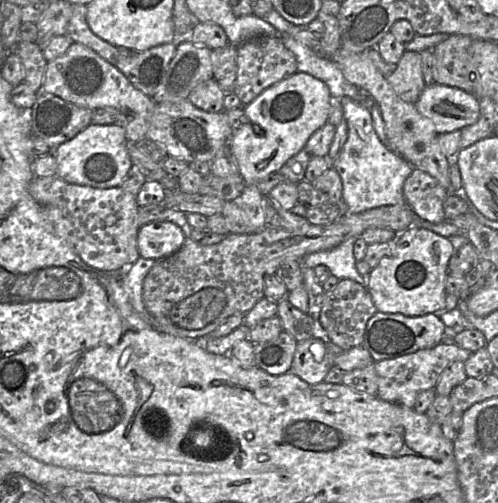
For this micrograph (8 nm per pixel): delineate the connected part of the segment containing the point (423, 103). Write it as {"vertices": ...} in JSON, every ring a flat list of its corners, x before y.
{"vertices":[[436,83,425,87,415,106,431,120,438,134,462,130,480,117,478,98,459,88]]}

